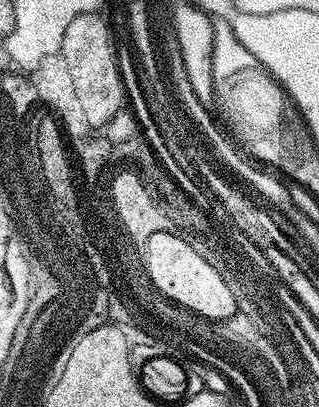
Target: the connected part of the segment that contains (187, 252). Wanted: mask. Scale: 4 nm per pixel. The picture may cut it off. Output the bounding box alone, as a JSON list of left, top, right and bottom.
[143,233,236,320]

